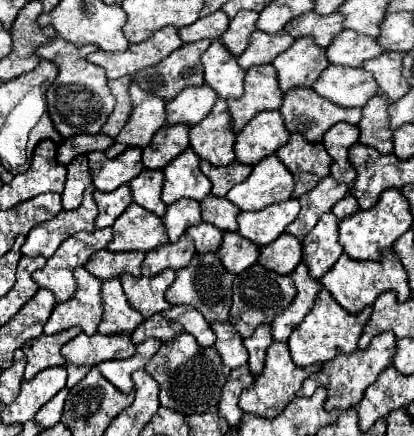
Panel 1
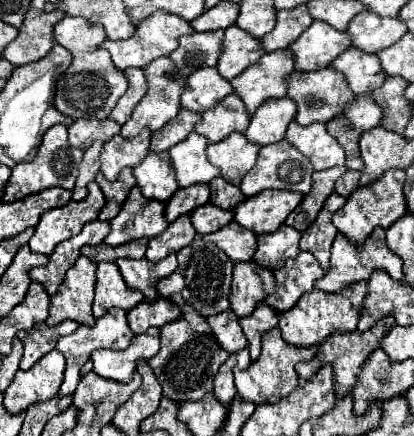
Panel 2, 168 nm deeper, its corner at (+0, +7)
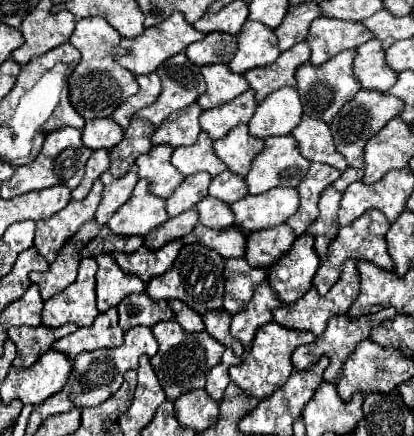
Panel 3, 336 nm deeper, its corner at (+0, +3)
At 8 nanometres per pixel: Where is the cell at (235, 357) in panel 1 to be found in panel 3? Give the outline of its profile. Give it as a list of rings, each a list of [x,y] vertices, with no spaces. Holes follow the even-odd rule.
[[[216,309],[216,311],[208,311],[202,315],[202,321],[206,325],[206,331],[224,347],[230,347],[238,357],[244,353],[244,347],[240,345],[240,341],[236,341],[230,335],[230,319],[232,315],[226,313],[224,309]]]

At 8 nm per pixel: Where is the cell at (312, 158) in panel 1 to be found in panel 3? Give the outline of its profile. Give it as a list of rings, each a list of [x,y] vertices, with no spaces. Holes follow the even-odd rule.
[[[304,115],[300,125],[292,131],[292,135],[298,139],[300,153],[308,161],[320,161],[336,167],[338,171],[344,171],[348,167],[344,157],[336,151],[330,127],[324,121]]]

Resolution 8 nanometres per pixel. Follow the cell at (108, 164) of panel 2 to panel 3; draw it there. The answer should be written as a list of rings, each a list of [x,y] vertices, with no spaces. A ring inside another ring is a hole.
[[[132,117],[130,127],[124,131],[124,139],[110,149],[110,173],[114,177],[122,177],[124,173],[128,173],[130,165],[144,153],[148,153],[152,149],[150,137],[154,133],[154,125],[140,119],[140,117]]]

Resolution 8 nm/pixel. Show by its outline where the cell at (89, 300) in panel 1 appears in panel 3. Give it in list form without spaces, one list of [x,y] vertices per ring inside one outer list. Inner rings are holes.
[[[92,257],[80,261],[80,271],[76,281],[44,301],[42,323],[46,327],[60,327],[64,323],[76,323],[80,327],[88,327],[94,323],[96,309],[96,261]]]

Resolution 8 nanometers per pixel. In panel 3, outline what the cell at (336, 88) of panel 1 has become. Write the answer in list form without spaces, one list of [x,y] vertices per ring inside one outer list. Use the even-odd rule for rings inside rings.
[[[370,39],[356,51],[354,75],[358,77],[362,89],[378,89],[386,93],[396,83],[398,75],[388,67],[380,39]]]

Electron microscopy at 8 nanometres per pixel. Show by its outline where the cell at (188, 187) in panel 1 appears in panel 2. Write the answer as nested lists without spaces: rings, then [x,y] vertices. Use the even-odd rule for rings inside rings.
[[[192,133],[188,139],[180,141],[170,149],[172,167],[176,171],[176,181],[180,187],[210,183],[214,177],[220,175],[220,169],[210,165],[206,159],[206,153],[204,153],[206,145],[208,141],[202,135]]]

